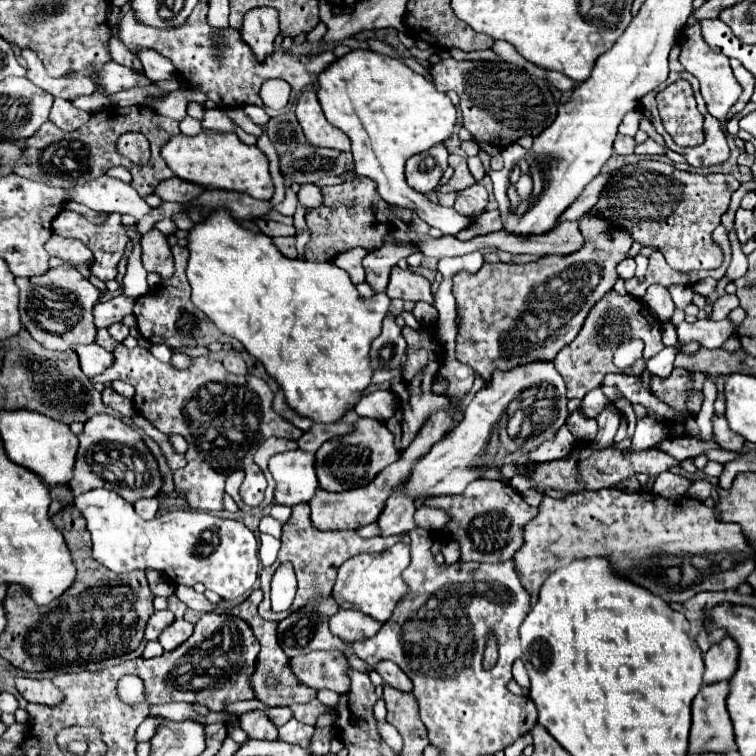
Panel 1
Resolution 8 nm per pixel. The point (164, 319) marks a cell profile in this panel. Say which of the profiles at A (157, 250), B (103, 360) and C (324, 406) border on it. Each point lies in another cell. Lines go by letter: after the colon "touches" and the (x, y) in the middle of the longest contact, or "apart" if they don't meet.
A: touches (173, 266)
B: apart
C: touches (190, 293)

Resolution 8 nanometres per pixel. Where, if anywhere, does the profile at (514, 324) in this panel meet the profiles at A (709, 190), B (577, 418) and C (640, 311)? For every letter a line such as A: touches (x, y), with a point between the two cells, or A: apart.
A: touches (613, 225)
B: apart
C: touches (582, 324)

